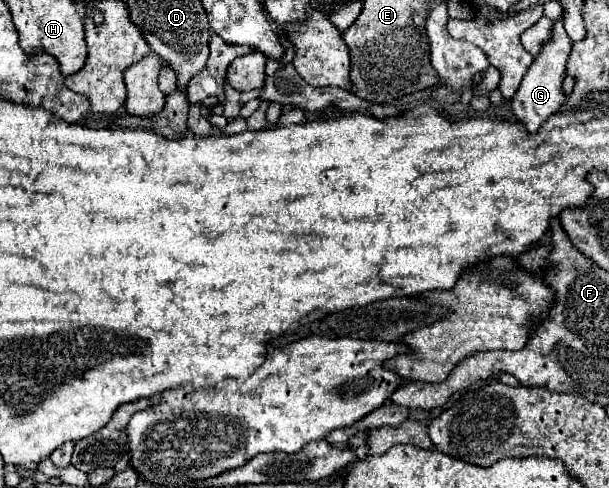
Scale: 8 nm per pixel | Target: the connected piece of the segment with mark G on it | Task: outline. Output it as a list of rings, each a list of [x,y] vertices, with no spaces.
[[[560,18],[560,20],[554,22],[552,36],[544,42],[544,46],[540,48],[540,54],[534,58],[532,66],[528,68],[520,88],[512,96],[512,110],[530,134],[538,132],[538,128],[548,120],[548,116],[558,112],[562,102],[564,102],[562,80],[566,76],[566,60],[568,60],[570,50],[572,50],[572,40],[568,38],[568,34],[564,30],[564,24],[562,24],[562,18]]]

